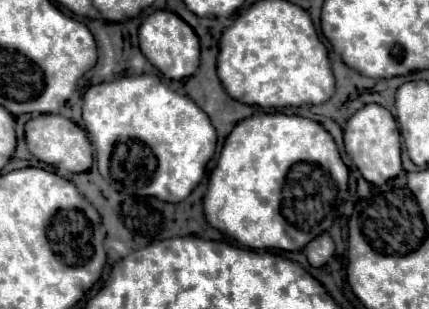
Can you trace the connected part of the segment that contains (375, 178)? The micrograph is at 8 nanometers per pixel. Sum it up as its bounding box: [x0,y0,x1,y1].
[344,105,402,185]

